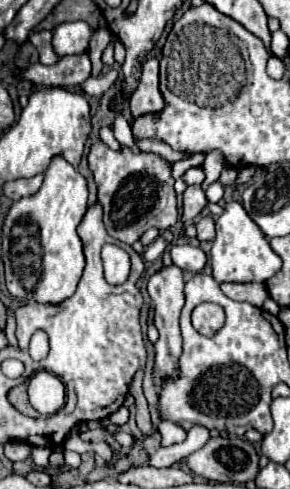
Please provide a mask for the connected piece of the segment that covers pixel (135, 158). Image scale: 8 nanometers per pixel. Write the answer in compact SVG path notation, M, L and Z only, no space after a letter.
M94 138L88 152L88 166L96 180L98 204L104 210L104 228L116 240L134 244L152 226L166 230L176 224L178 208L172 164L162 156L152 152L132 152L128 146L110 150L100 138Z

